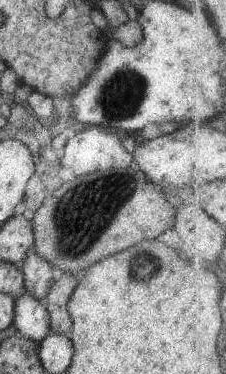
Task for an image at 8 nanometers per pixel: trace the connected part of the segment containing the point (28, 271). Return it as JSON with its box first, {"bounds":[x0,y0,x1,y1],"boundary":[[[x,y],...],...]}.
{"bounds":[19,252,54,301],"boundary":[[[28,252],[19,266],[23,275],[25,293],[42,301],[54,283],[51,265],[34,252]]]}

